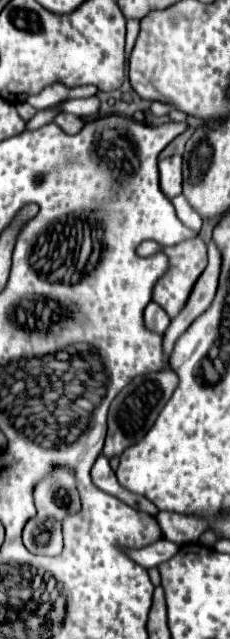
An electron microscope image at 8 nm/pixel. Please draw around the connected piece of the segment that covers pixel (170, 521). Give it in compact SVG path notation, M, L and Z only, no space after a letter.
M158 512L156 520L162 528L164 538L172 540L176 544L196 542L198 536L206 530L202 520L196 520L192 516L180 516L176 512Z

